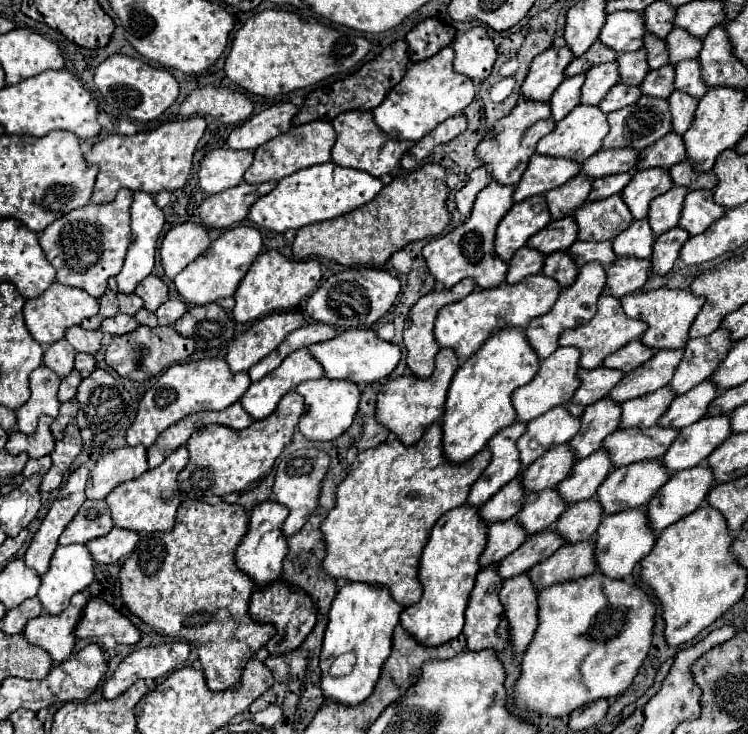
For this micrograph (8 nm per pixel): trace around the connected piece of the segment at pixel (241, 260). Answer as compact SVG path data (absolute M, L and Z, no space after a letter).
M248 225L228 229L216 241L212 241L212 245L196 261L186 265L186 269L178 273L178 277L174 279L176 291L190 305L208 305L222 297L232 297L234 291L238 289L238 283L246 275L248 267L258 257L260 249L262 249L262 235L258 229Z

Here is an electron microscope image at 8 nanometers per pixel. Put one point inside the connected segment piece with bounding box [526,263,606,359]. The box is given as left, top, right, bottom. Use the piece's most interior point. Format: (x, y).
(576, 305)

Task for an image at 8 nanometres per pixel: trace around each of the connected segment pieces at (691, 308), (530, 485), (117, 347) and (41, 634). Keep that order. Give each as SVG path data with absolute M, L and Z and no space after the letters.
M652 289L652 291L640 291L640 293L630 293L624 295L622 299L622 309L628 317L640 319L648 323L646 333L642 335L642 343L648 345L650 349L680 349L688 341L688 329L692 321L696 319L698 311L704 305L704 297L694 295L692 291L686 289Z
M558 445L558 449L550 449L550 453L544 453L522 473L524 487L528 491L556 487L560 481L566 479L566 473L570 473L574 463L576 459L574 453L570 453L570 445Z
M138 327L128 335L116 335L112 343L106 347L106 363L114 369L120 377L130 381L146 381L156 377L158 373L166 371L170 365L184 361L188 355L194 353L194 339L182 337L174 327Z
M76 593L60 615L40 615L36 619L30 619L24 627L24 637L36 647L42 647L48 651L48 655L60 663L66 661L76 645L74 629L82 617L82 611L86 607L88 599L84 593Z

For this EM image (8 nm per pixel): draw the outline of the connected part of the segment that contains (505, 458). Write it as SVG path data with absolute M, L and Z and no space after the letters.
M514 421L514 425L502 429L502 433L496 433L490 439L490 451L492 461L482 473L482 477L472 485L468 503L470 505L482 505L492 495L496 495L506 483L510 483L520 473L520 457L516 441L526 431L526 423Z

